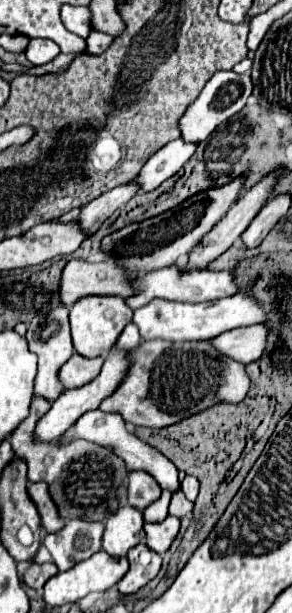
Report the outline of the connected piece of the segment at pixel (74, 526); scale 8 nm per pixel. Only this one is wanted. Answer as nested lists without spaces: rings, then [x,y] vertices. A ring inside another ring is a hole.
[[[68,520],[62,530],[46,534],[42,542],[50,550],[56,566],[64,572],[100,550],[102,532],[104,532],[102,522]]]

